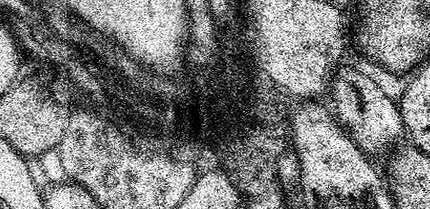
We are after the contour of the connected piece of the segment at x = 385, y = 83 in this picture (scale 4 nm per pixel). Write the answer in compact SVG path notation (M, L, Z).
M373 57L350 60L337 69L330 94L334 96L343 127L352 140L369 156L377 156L388 151L406 132L398 101L402 78L399 73L382 67Z

